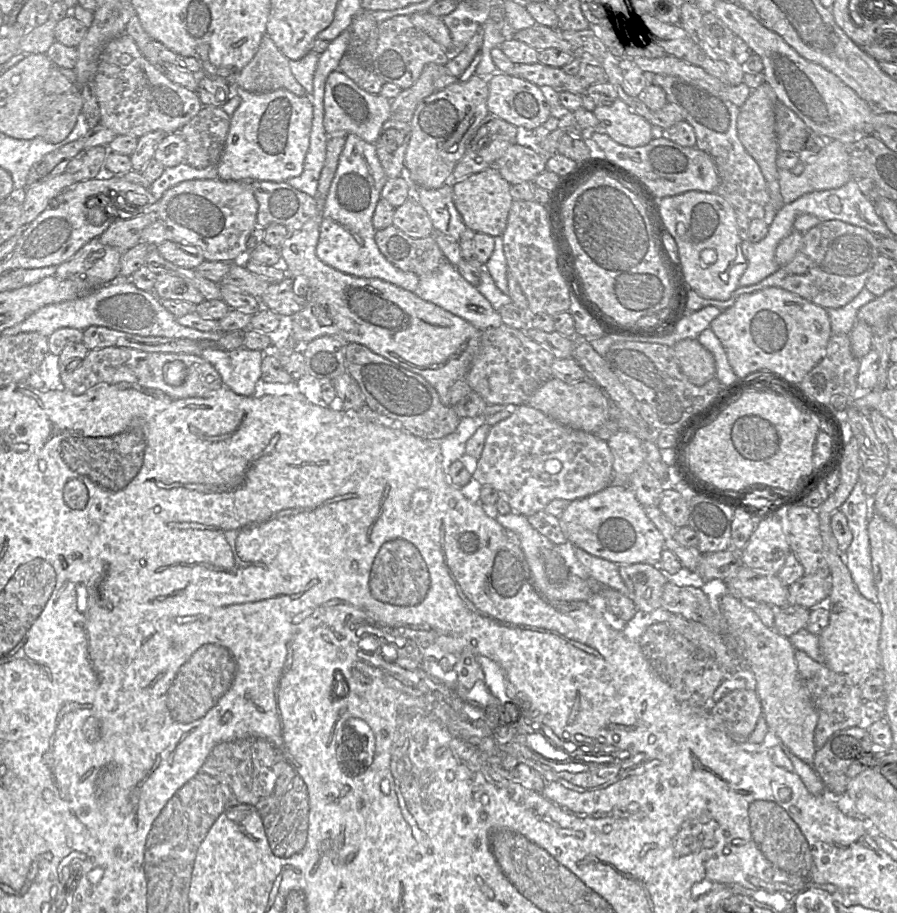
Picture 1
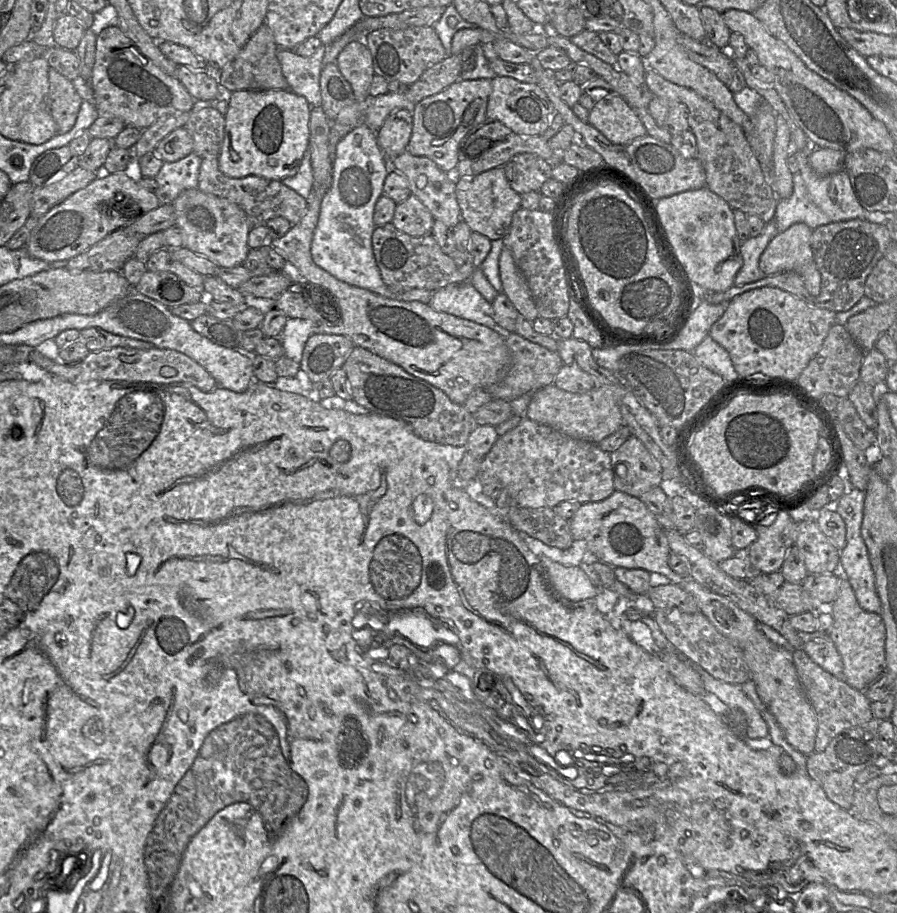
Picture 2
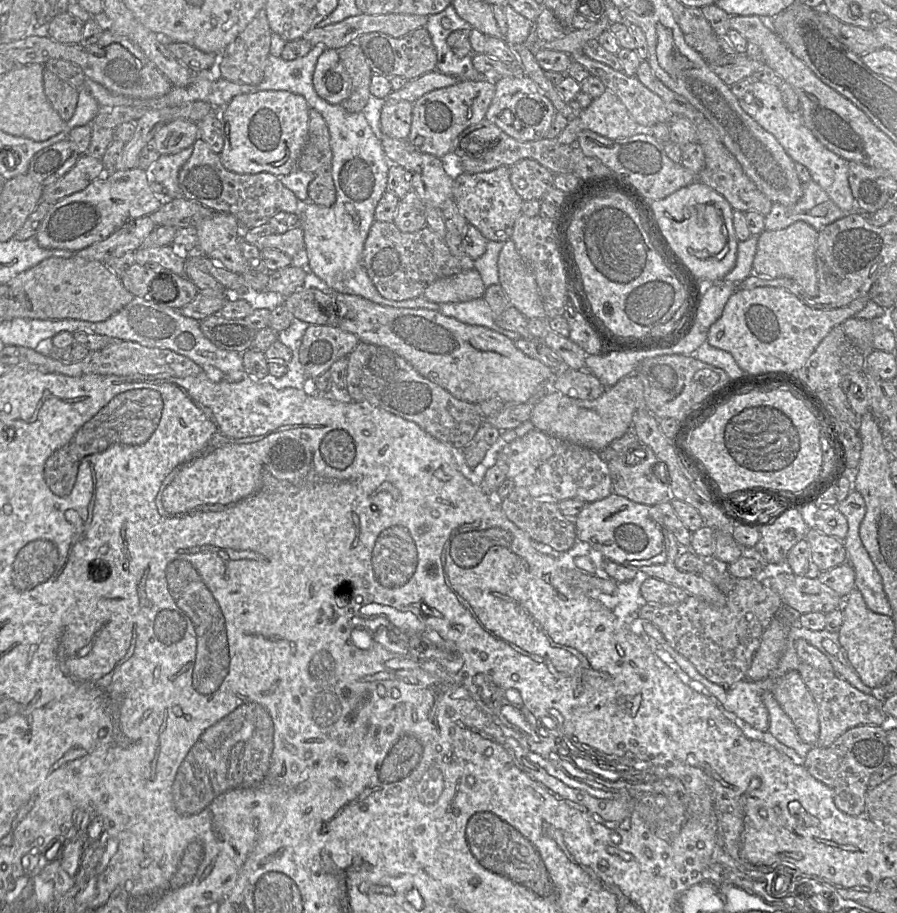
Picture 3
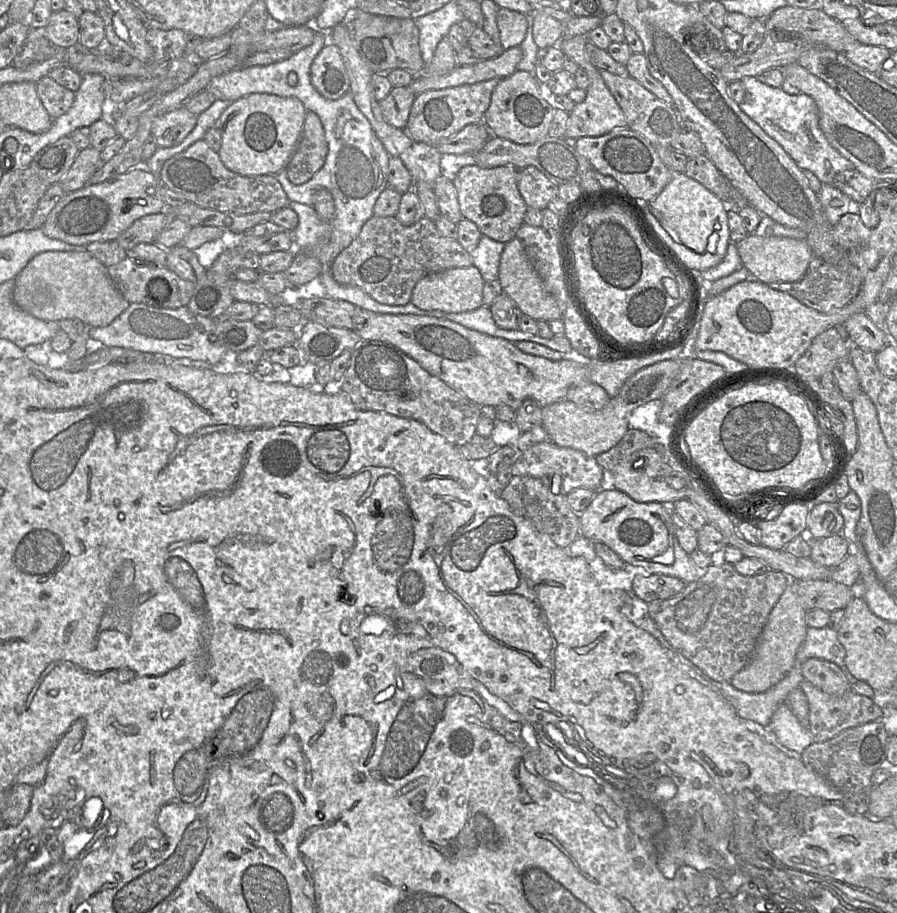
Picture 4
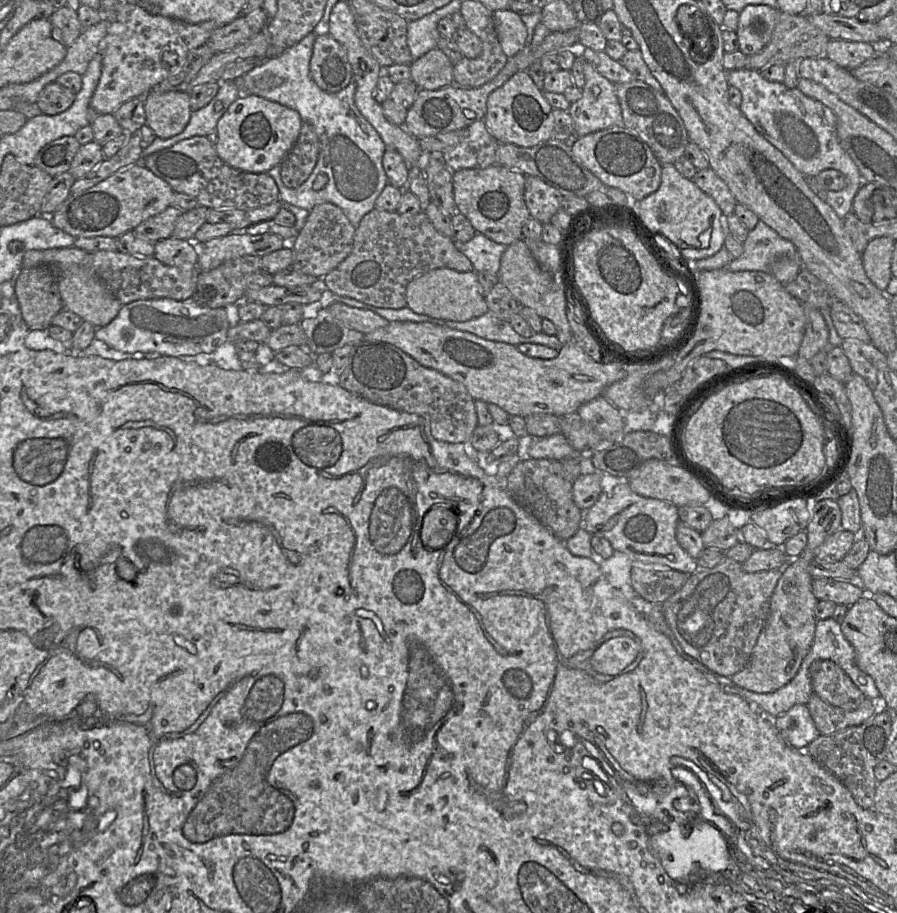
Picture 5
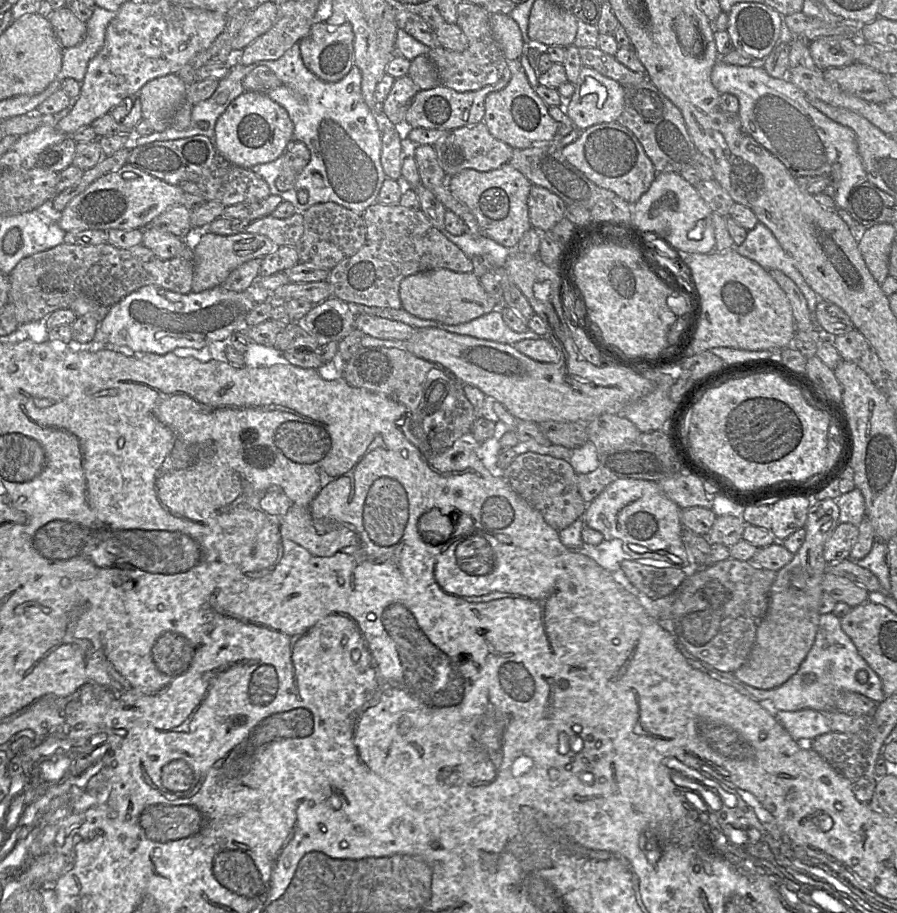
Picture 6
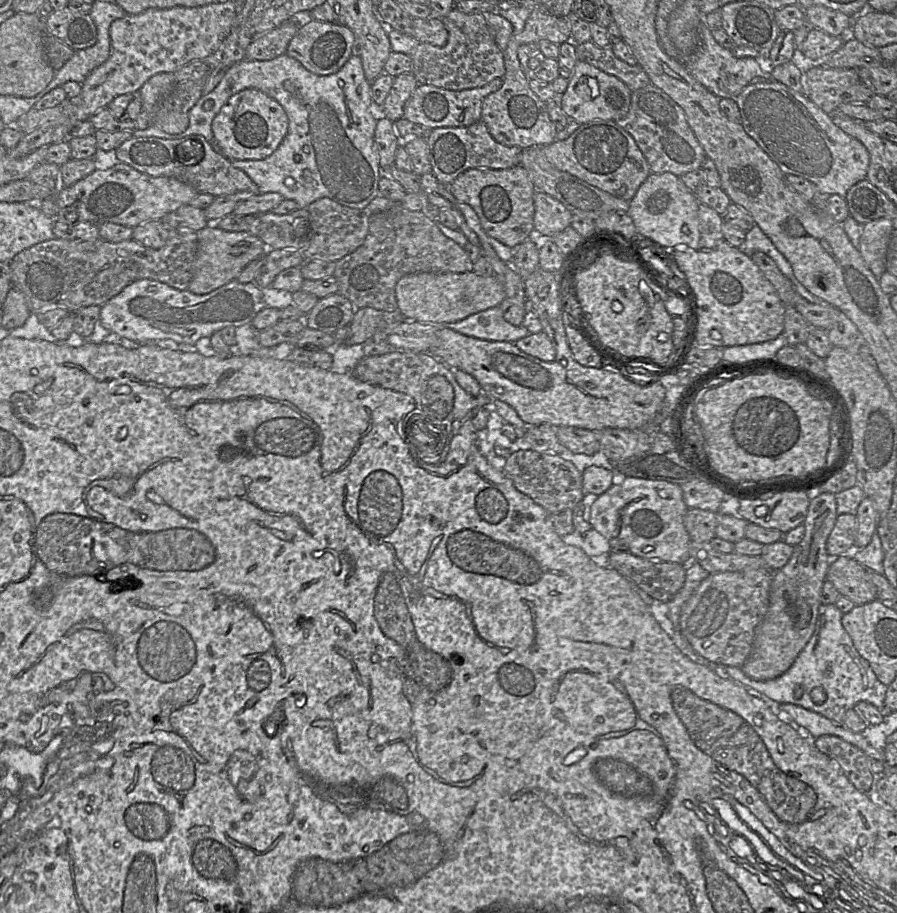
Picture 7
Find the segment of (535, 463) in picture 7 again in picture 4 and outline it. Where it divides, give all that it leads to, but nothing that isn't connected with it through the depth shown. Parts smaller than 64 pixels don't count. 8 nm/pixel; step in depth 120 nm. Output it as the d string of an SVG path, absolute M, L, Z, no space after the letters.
M515 475L508 485L500 491L500 496L510 509L523 517L543 536L556 546L567 549L580 535L580 513L575 513L569 506L567 495L554 493L548 477Z

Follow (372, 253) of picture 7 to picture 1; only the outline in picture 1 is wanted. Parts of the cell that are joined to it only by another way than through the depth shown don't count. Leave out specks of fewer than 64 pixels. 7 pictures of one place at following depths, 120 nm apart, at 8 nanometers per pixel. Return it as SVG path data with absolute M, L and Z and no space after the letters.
M390 225L376 230L375 241L393 266L418 277L434 272L447 261L434 236L413 238Z

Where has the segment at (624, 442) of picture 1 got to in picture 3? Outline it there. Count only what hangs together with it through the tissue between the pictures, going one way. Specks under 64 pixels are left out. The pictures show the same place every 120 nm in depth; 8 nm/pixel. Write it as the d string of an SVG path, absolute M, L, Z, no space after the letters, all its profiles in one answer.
M643 443L635 450L644 450L646 457L641 459L634 453L627 453L617 455L607 463L612 492L649 506L674 499L670 485L660 482L653 473L653 466L660 461L653 450Z

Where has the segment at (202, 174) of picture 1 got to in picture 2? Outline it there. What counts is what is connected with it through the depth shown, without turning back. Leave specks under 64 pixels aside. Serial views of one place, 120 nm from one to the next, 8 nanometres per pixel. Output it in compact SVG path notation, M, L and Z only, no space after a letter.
M195 152L175 162L164 162L154 177L160 204L171 204L183 191L198 187L202 158Z

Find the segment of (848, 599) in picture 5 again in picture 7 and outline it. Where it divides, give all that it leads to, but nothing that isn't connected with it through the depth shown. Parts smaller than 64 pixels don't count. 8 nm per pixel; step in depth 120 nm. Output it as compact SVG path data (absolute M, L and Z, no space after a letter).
M852 554L840 555L831 560L826 579L833 583L841 596L849 598L855 605L863 605L877 599L871 571L858 563Z

